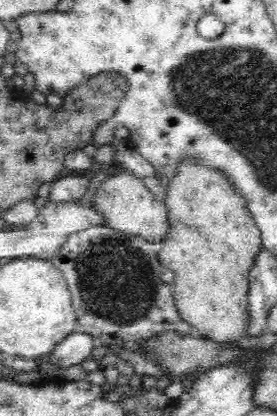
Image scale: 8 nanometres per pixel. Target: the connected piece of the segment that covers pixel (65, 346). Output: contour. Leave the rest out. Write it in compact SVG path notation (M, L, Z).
M75 329L57 343L51 353L50 361L59 367L81 364L92 357L91 353L96 345L96 339L92 335Z

